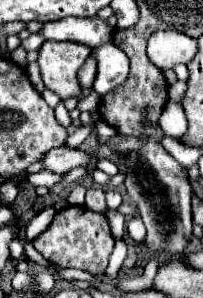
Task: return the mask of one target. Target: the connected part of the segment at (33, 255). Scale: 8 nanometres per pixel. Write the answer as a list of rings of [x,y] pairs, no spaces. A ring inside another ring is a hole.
[[[27,242],[24,246],[24,253],[29,260],[37,264],[48,267],[51,263],[48,262],[33,246],[32,242]]]

